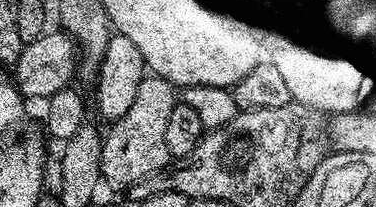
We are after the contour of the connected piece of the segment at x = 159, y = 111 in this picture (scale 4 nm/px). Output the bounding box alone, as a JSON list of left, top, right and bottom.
[99,76,178,191]

